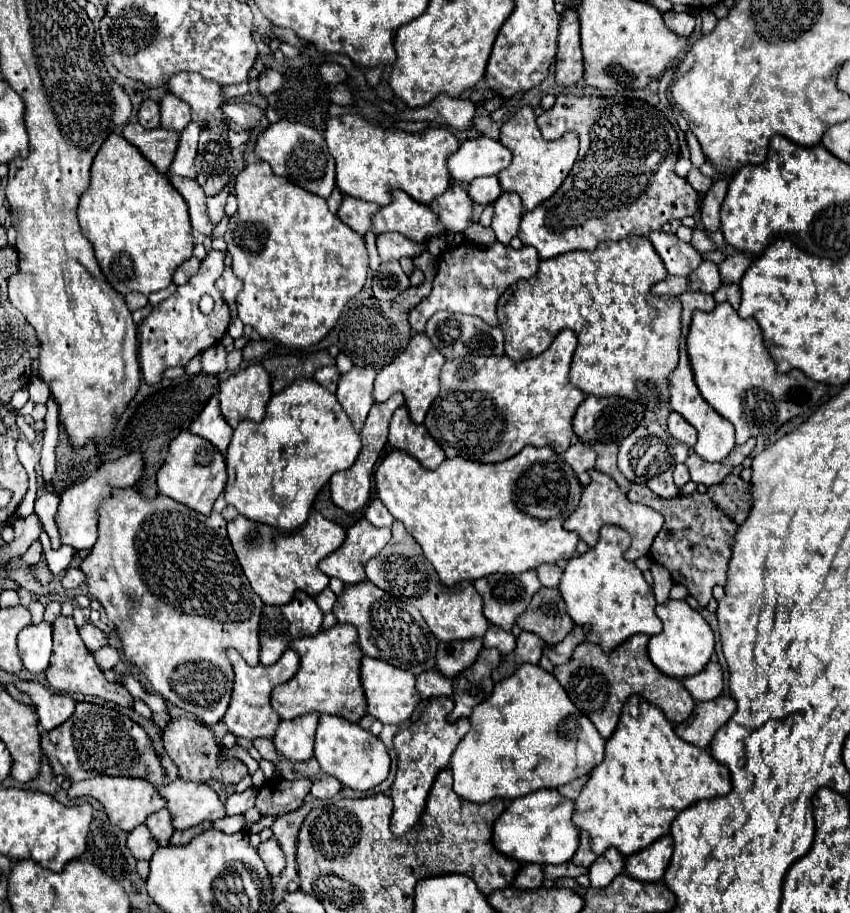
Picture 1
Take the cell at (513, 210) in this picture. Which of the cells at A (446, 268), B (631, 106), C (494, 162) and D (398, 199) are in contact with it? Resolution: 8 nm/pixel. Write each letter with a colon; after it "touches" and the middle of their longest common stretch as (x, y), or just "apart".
A: touches (503, 243)
B: touches (519, 223)
C: apart
D: apart

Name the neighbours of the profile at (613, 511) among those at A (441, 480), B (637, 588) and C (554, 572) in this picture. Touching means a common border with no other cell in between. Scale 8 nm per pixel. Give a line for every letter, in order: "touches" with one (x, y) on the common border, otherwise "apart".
A: touches (571, 514)
B: touches (621, 528)
C: apart

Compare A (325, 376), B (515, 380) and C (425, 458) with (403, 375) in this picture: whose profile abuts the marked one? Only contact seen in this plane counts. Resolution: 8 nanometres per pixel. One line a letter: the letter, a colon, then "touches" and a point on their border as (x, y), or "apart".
A: apart
B: touches (437, 393)
C: touches (411, 418)

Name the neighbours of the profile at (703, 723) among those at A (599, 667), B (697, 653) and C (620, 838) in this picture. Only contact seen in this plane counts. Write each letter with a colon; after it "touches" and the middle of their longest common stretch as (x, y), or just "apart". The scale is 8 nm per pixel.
A: touches (689, 717)
B: apart
C: touches (686, 740)

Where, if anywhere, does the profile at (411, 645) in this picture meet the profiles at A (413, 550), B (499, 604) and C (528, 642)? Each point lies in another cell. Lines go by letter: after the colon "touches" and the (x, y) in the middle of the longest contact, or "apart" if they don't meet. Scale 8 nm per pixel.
A: touches (409, 604)
B: apart
C: apart

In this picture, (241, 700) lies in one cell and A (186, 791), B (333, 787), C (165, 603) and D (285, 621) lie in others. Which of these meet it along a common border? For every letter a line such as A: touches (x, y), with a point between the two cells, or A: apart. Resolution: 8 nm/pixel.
A: apart
B: apart
C: touches (234, 672)
D: touches (276, 660)

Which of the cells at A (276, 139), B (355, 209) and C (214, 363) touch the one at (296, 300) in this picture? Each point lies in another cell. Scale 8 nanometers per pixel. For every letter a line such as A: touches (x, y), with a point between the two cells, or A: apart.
A: touches (291, 180)
B: touches (348, 226)
C: apart

